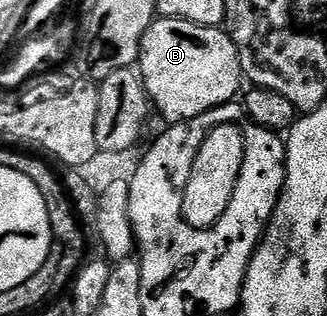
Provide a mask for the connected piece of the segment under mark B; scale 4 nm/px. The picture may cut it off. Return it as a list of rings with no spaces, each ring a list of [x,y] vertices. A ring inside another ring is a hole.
[[[157,17],[150,24],[140,45],[138,73],[148,93],[151,105],[165,118],[165,123],[185,122],[233,101],[241,93],[242,71],[232,37],[215,26],[199,26],[177,18]]]

